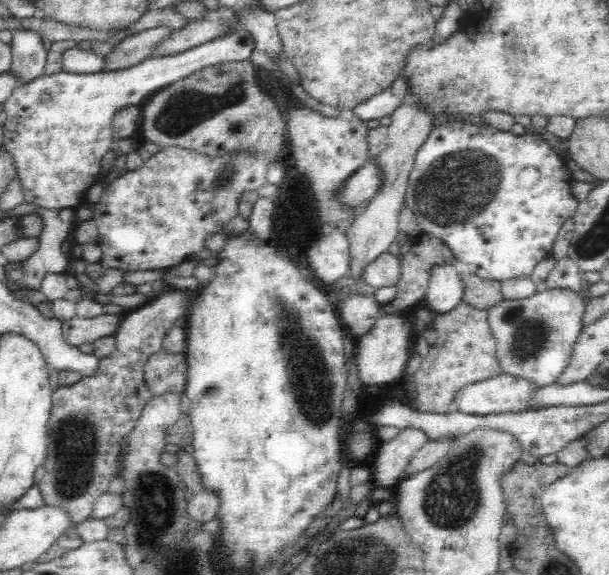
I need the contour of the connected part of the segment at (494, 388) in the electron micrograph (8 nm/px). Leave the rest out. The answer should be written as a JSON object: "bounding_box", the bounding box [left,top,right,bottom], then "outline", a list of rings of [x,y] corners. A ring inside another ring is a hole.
{"bounding_box":[453,372,547,415],"outline":[[[501,372],[499,375],[491,377],[491,379],[477,381],[463,389],[459,389],[453,404],[455,404],[458,411],[471,415],[539,412],[540,410],[547,409],[545,405],[537,405],[536,407],[536,403],[534,403],[535,391],[539,388],[535,382]]]}

